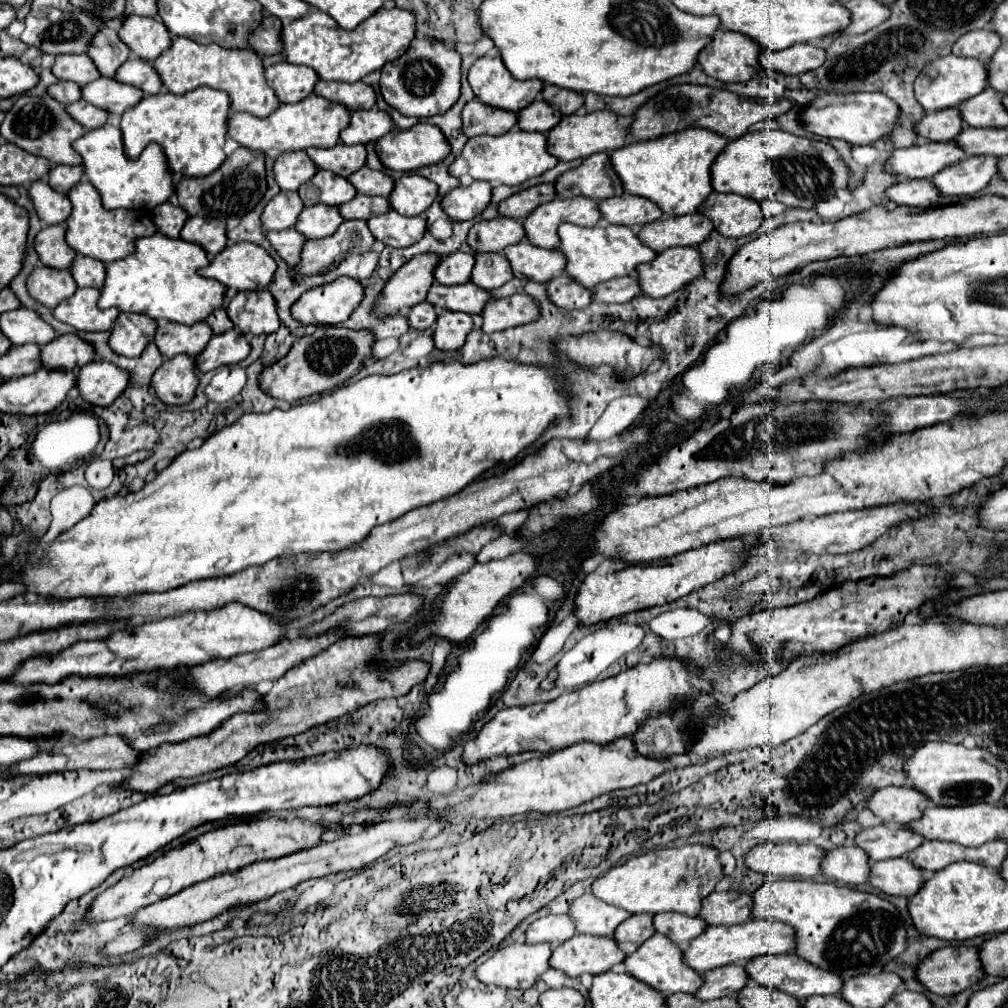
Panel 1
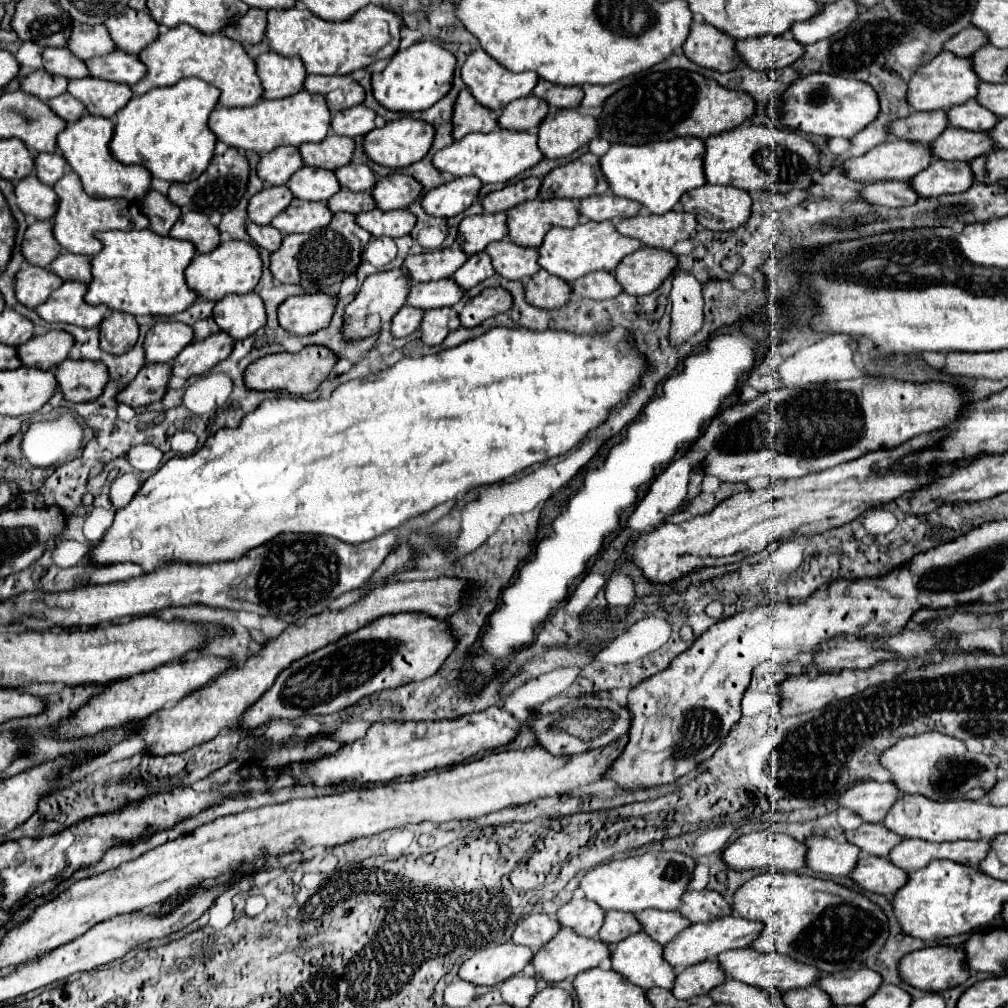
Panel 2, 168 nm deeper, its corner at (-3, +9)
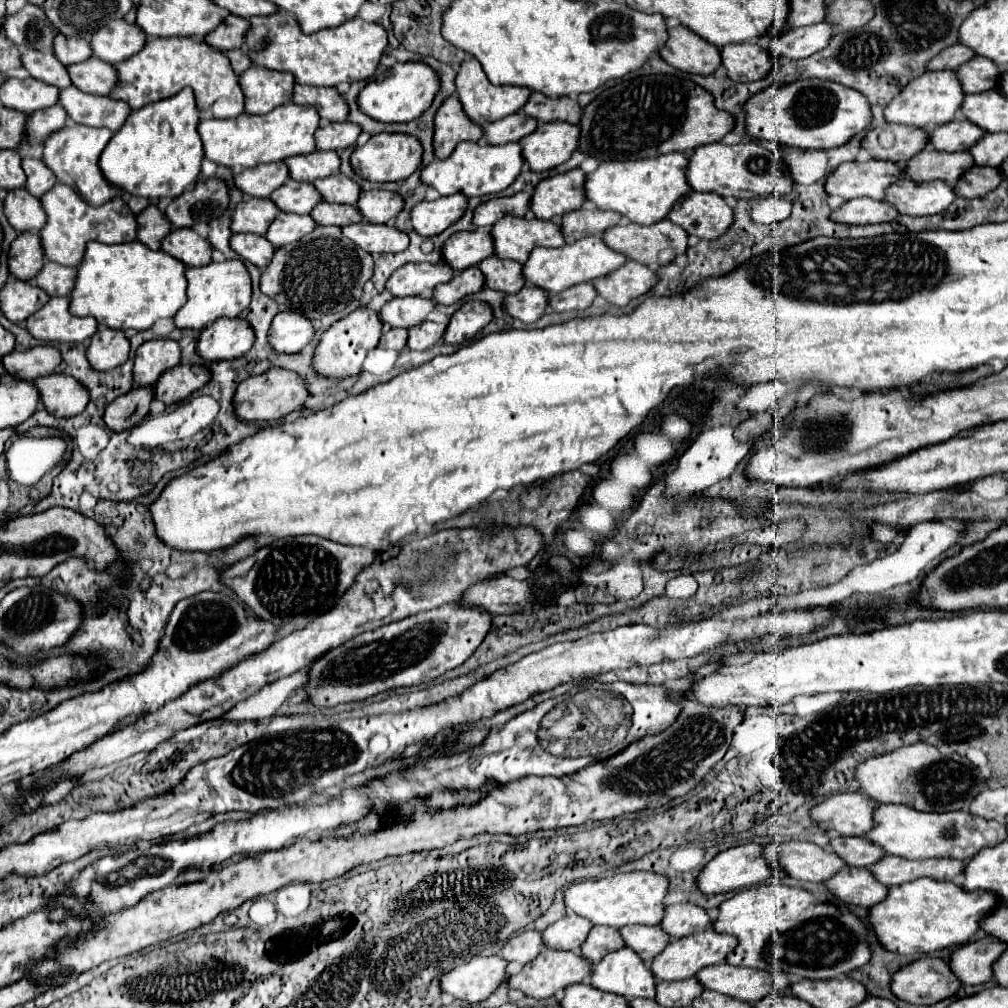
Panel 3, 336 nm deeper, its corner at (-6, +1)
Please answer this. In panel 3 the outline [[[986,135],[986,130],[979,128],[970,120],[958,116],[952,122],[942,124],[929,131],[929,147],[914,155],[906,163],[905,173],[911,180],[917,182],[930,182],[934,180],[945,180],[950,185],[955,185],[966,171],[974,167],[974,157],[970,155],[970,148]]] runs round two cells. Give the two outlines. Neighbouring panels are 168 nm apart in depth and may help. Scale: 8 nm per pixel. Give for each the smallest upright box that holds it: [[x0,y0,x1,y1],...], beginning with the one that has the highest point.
[[929,116,986,151],[905,146,974,185]]

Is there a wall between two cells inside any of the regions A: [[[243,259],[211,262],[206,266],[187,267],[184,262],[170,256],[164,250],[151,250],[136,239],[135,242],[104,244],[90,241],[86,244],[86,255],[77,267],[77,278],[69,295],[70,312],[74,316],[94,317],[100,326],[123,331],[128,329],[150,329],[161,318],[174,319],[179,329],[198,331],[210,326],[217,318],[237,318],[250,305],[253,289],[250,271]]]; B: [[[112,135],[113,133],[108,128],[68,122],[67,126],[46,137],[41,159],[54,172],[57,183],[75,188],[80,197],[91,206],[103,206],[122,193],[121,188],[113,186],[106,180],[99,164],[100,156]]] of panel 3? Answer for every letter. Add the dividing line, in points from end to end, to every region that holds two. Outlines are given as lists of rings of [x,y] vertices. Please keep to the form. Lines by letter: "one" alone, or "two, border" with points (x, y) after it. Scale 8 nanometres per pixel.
A: two, border (187, 267), (185, 270), (186, 301), (173, 317)
B: one

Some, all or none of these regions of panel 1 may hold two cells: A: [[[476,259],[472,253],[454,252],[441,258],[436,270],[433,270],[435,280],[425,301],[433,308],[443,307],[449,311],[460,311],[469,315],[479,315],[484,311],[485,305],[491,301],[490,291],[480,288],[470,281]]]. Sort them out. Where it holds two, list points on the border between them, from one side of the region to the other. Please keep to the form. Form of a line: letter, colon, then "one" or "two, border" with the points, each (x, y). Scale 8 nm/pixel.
A: two, border (469, 281), (459, 284), (435, 282)

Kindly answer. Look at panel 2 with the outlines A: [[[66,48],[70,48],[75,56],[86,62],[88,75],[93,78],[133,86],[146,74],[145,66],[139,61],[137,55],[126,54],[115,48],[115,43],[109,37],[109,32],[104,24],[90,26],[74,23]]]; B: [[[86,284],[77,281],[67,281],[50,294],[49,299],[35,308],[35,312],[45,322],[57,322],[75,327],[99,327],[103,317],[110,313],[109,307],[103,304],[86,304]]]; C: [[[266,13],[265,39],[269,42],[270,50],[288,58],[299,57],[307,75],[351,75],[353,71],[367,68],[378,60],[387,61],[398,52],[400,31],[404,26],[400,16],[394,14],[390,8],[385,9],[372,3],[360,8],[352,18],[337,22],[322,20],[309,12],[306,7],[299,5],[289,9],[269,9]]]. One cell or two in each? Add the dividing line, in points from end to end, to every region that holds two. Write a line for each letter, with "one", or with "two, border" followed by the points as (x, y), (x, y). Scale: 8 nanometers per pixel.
A: two, border (116, 49), (109, 51), (105, 55), (98, 55), (84, 60)
B: one
C: one

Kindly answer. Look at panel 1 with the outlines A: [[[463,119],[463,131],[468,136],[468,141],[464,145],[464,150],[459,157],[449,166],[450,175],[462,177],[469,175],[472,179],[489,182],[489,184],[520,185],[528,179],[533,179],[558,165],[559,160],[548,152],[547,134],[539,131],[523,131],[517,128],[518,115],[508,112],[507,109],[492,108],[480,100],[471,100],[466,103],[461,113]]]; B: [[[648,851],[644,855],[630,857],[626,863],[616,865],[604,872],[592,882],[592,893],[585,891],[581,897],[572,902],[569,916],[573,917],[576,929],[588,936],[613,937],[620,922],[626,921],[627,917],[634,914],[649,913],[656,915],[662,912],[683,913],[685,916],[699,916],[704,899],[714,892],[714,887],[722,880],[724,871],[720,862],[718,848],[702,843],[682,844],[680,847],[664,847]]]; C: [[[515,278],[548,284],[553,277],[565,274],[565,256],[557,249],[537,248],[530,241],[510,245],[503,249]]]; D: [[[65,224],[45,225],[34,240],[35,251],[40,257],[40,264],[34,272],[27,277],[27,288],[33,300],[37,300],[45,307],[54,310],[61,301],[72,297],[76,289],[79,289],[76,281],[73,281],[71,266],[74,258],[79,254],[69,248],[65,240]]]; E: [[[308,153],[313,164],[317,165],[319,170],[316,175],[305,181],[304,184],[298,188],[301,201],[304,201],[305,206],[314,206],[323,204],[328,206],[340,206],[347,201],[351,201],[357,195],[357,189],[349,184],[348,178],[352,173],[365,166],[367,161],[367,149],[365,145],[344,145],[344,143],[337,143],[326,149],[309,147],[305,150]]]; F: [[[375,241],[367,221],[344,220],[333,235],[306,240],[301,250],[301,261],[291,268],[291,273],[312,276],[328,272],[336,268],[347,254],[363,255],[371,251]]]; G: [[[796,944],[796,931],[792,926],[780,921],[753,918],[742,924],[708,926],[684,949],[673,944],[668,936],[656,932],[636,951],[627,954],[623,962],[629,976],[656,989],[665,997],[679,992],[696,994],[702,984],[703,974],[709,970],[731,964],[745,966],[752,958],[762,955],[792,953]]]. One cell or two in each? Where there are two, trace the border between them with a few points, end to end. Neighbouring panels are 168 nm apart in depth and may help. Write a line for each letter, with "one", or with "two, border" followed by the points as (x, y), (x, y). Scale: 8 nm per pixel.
A: two, border (515, 127), (501, 134), (478, 134), (469, 138)
B: two, border (592, 892), (600, 899), (616, 907), (621, 907), (631, 914)
C: one
D: two, border (40, 263), (46, 264), (49, 267), (70, 268)
E: two, border (319, 170), (328, 169), (346, 178)
F: one
G: two, border (684, 949), (682, 951), (684, 960), (702, 974)

